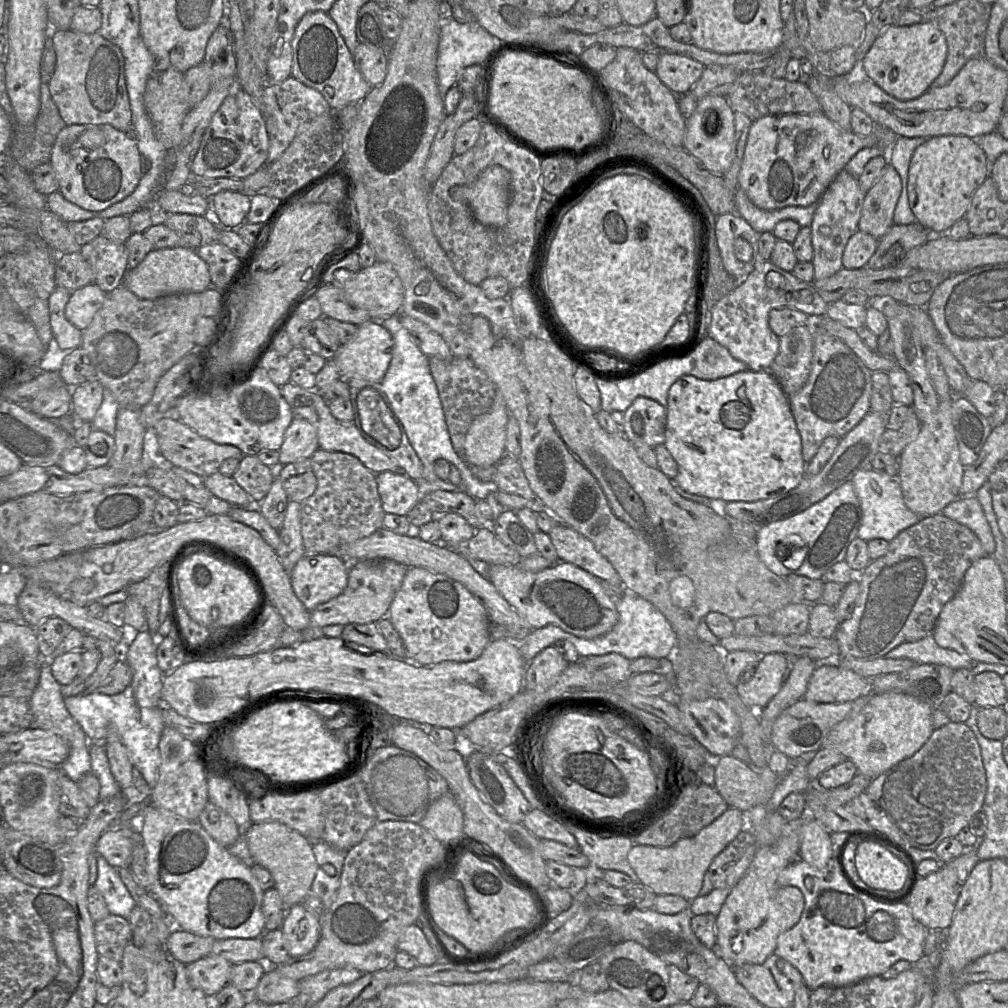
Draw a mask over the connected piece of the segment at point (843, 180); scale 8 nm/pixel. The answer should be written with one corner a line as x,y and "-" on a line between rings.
846,170
837,174
818,201
811,223
811,239
813,247
814,279
821,280
837,273
842,266
842,256
850,237
858,231
864,192
858,178

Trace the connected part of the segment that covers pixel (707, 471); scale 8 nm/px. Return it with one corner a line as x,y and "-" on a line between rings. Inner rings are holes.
747,370
717,380
702,380
691,375
679,377
668,391
665,442
663,445
670,452
678,466
677,476
673,480
675,485
690,494
699,495
720,503
754,502
785,494
799,485
804,478
804,469
807,465
802,458
801,437
790,410
789,399
770,371
753,372

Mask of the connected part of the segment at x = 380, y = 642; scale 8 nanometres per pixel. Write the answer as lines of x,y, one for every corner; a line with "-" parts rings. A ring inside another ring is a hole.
376,623
345,625
340,638
347,648
363,654
388,653
387,642

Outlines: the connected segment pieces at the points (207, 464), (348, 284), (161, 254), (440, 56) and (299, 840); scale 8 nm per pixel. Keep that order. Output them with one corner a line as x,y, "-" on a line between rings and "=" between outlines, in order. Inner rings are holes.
162,417
155,423
153,429
156,433
163,457
174,466
183,468
202,478
218,472
224,460
236,458
241,461
244,456
239,448
229,444
217,444
207,438
201,437
179,419
173,417
=
377,261
374,265
361,268
358,272
338,269
334,273
334,281
331,284
341,288
350,303
366,310
371,316
371,320
382,321
399,314
402,310
403,285
395,270
387,262
=
188,247
154,249
138,266
128,269
122,285
140,299
147,300
178,293
202,293
211,286
211,279
206,262
198,256
196,250
=
451,18
442,20
436,60
437,81
441,96
457,84
460,73
468,66
481,64
488,52
501,40
490,34
477,21
460,23
=
275,821
251,823
241,829
241,836
247,841
255,864
261,865
271,873
275,882
274,888
278,891
285,909
289,910
292,906
302,903
310,894
318,868
312,843
300,833

